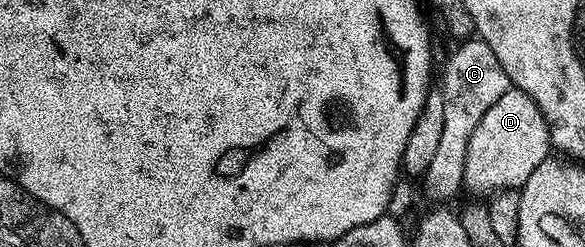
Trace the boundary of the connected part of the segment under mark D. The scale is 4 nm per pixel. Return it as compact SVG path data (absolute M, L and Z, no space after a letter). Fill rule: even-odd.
M510 89L486 109L486 117L478 121L478 129L470 137L463 190L473 191L476 197L488 197L498 191L519 189L549 155L548 126L538 105L526 93Z

